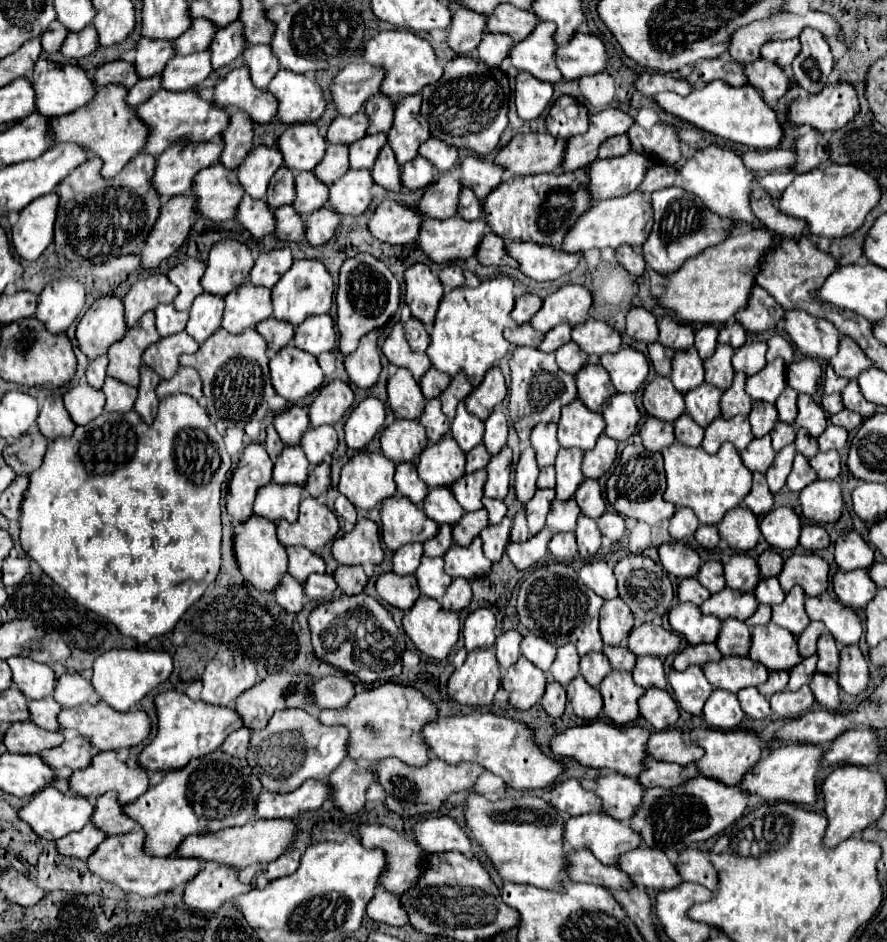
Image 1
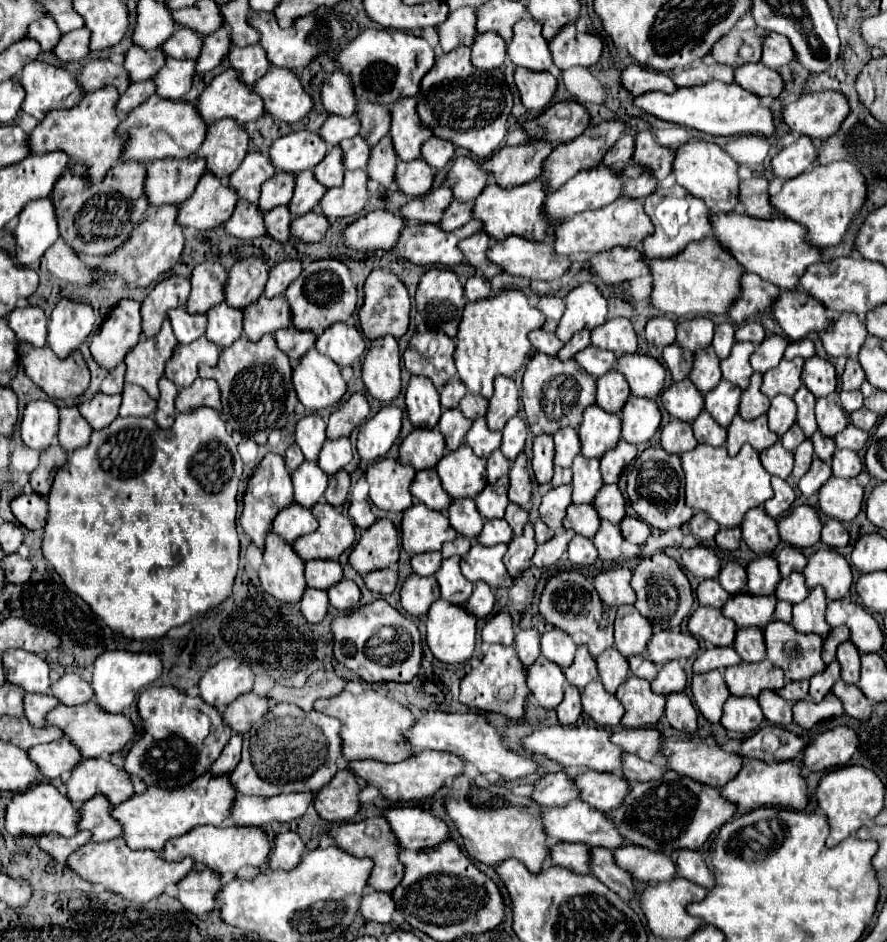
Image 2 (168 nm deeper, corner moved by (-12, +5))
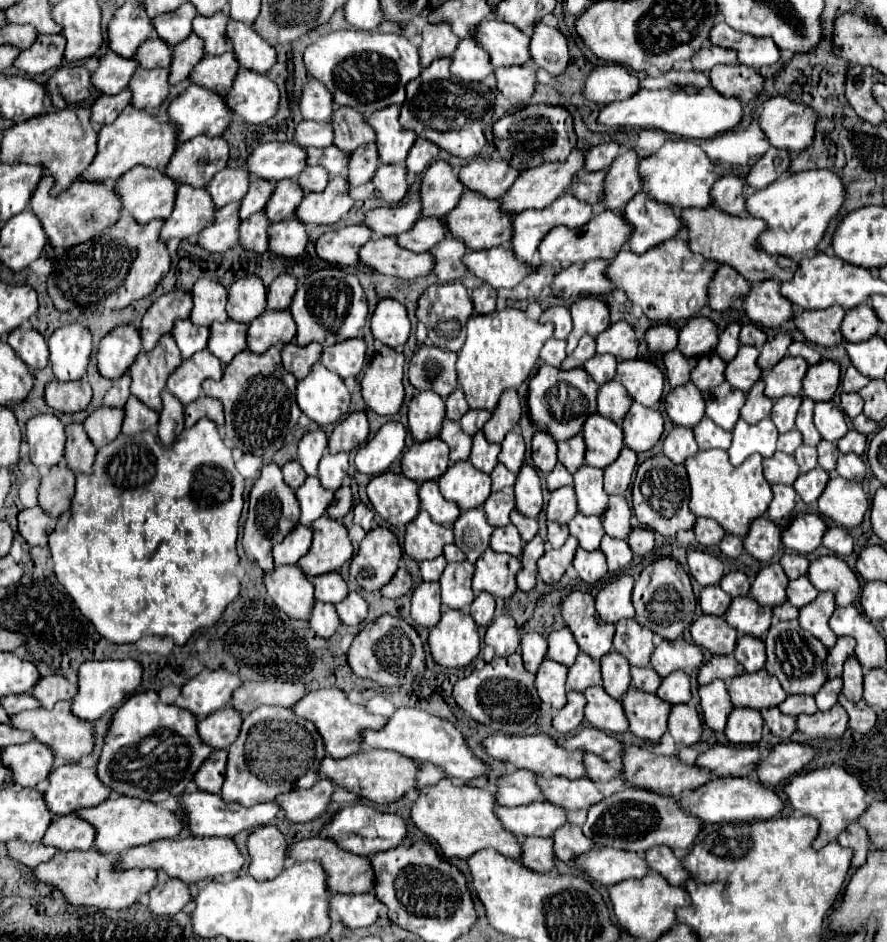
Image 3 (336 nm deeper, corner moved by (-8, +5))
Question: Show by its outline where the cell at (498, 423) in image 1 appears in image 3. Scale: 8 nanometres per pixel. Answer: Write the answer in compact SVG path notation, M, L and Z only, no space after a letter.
M511 431L505 441L501 443L501 453L499 453L499 461L509 467L509 471L513 471L517 475L517 471L521 469L523 461L525 461L525 443L523 437L515 431Z

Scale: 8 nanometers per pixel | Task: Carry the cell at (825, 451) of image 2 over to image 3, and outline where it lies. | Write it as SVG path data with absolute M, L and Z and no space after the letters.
M821 441L819 447L819 465L823 467L823 471L829 471L829 475L835 475L835 465L837 465L837 457L839 457L839 449L837 443L829 443L829 441Z

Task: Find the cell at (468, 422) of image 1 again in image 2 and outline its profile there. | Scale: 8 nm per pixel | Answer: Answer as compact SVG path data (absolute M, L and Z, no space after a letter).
M485 417L483 419L475 419L467 437L465 437L465 443L479 455L479 457L489 457L491 451L495 451L499 445L501 445L501 433L497 431L489 431L487 423L485 423Z

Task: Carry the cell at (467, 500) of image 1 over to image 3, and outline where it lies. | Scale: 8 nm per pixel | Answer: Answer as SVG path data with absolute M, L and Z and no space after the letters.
M505 487L503 491L491 493L491 497L483 505L487 521L493 527L505 527L509 525L509 513L515 509L515 493L513 487Z

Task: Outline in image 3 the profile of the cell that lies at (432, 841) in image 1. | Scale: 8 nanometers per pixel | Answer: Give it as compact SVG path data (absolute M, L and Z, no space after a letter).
M353 805L353 807L345 807L345 809L339 809L337 813L333 813L331 821L327 825L323 825L317 835L337 841L343 851L349 851L355 855L373 855L373 853L387 851L387 849L393 849L399 843L403 843L405 821L395 813L381 813L369 805Z

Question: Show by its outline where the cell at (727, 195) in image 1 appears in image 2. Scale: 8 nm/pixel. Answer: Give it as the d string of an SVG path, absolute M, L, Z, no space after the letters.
M689 141L677 149L675 157L675 175L677 183L685 187L691 195L705 201L705 205L711 211L733 211L741 207L741 199L737 199L737 187L739 187L739 175L737 175L737 161L733 161L727 151L723 151L719 145L711 141Z

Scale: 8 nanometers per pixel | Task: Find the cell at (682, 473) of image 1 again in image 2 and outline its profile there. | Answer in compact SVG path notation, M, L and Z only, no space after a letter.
M745 443L735 457L729 457L725 447L697 445L693 451L681 455L681 465L685 471L685 503L693 511L703 511L715 519L721 527L739 527L745 511L763 505L771 491L771 475L763 469L759 453Z

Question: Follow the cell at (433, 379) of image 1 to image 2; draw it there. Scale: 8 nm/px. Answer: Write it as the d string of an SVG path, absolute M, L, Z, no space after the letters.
M451 379L443 389L441 389L441 405L445 409L453 409L459 405L461 397L467 393L465 383L461 383L461 379Z

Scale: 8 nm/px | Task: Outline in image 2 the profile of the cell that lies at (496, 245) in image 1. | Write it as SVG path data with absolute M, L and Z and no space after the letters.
M479 231L459 243L459 249L465 255L465 261L469 265L473 265L475 269L479 269L487 279L501 273L501 269L495 263L489 263L489 259L487 259L487 251L491 245L493 245L493 239L489 239L489 235L485 235L483 231Z

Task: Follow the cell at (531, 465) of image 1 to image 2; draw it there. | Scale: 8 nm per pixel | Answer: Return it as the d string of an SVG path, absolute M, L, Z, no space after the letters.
M551 435L535 437L531 465L539 485L551 483L551 477L553 477L553 437Z

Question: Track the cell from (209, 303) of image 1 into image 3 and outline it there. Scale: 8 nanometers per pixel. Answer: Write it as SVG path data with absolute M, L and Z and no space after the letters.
M227 319L225 323L211 325L209 337L209 351L223 363L231 363L233 357L247 347L247 327L243 323Z

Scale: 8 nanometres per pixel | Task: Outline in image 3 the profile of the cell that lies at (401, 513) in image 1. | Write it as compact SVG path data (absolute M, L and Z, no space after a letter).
M421 511L413 523L407 525L403 549L411 559L425 561L443 555L447 543L453 543L453 529L433 523L429 513Z

